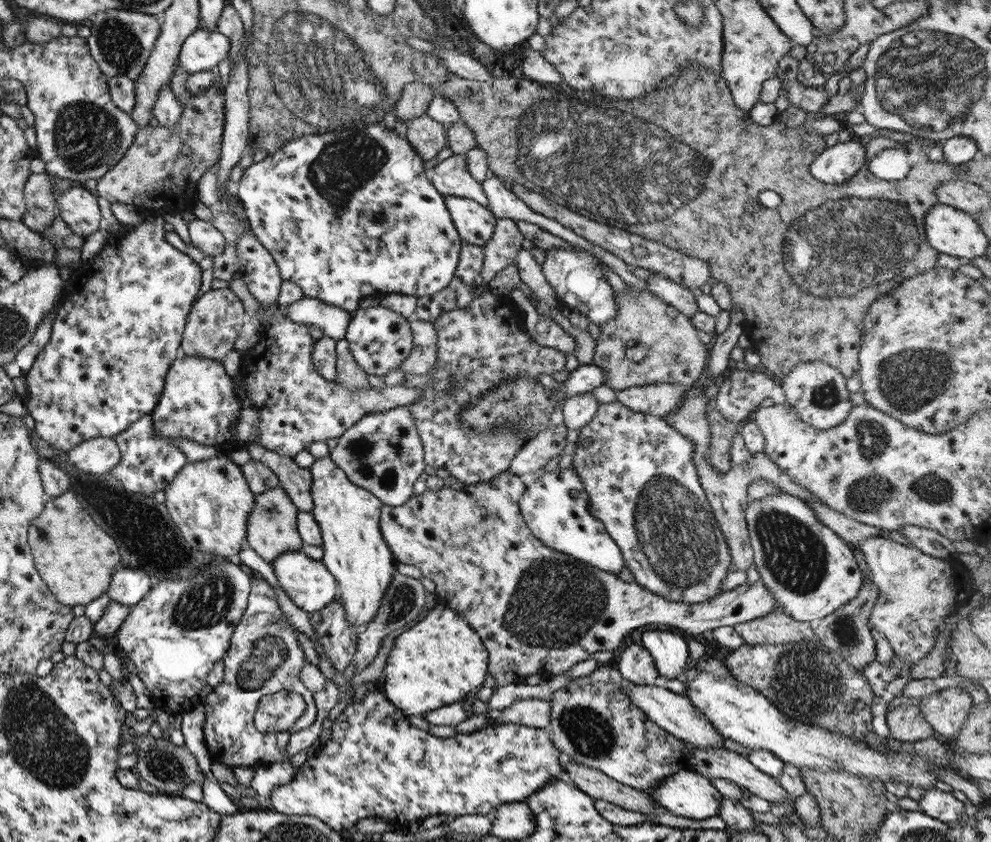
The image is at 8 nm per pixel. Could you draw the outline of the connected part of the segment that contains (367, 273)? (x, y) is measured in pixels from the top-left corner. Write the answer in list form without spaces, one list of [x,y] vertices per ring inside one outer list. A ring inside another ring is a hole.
[[[382,122],[359,124],[287,141],[277,151],[263,158],[261,162],[252,163],[243,170],[243,175],[237,184],[236,197],[245,210],[251,232],[275,261],[282,280],[295,284],[305,297],[345,309],[353,314],[359,309],[358,304],[361,300],[373,294],[403,294],[413,296],[417,300],[420,297],[429,298],[449,285],[458,263],[462,241],[454,228],[443,196],[439,195],[431,185],[423,169],[423,163],[423,159],[413,151],[413,146],[405,137],[399,137],[393,130],[385,129]]]

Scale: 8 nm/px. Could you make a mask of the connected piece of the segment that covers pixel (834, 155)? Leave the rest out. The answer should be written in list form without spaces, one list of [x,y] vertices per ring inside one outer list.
[[[850,138],[824,149],[809,164],[808,172],[821,183],[842,184],[860,170],[864,160],[864,147],[857,139]]]

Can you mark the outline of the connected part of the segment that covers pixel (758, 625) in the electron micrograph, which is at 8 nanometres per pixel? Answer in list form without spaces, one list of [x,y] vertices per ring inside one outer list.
[[[772,610],[759,618],[734,624],[732,629],[744,645],[785,645],[815,639],[813,622],[792,619],[782,610]]]

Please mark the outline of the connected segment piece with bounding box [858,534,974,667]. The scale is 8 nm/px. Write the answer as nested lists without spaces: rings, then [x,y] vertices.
[[[877,534],[864,538],[858,544],[858,548],[864,554],[864,562],[870,572],[870,581],[878,588],[878,598],[870,610],[867,626],[881,633],[881,638],[885,638],[895,658],[905,660],[912,667],[921,658],[925,658],[931,652],[931,648],[935,646],[937,625],[955,613],[971,596],[974,584],[970,574],[956,559],[935,558],[923,554],[913,546],[899,544]]]

